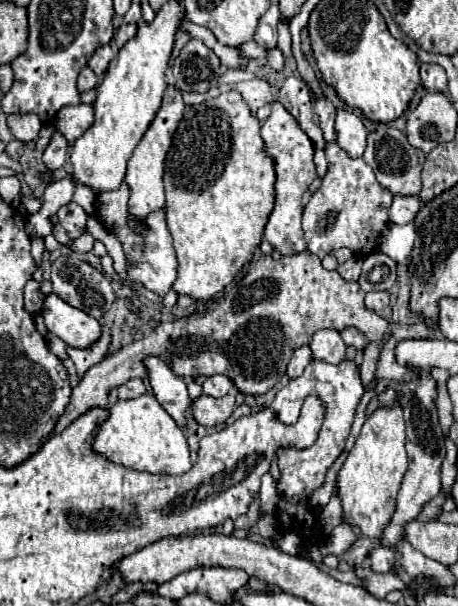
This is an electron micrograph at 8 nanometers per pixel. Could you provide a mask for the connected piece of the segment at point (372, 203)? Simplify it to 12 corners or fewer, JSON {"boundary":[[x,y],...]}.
{"boundary":[[314,97],[328,173],[302,215],[318,257],[366,257],[392,195],[364,159],[338,147],[336,109]]}

